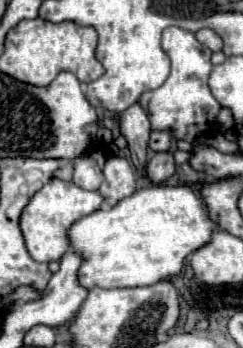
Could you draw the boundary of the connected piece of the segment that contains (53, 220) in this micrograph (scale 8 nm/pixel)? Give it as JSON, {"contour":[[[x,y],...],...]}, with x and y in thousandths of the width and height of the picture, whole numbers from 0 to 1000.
{"contour":[[[214,511],[173,546],[140,557],[140,569],[115,580],[115,592],[91,609],[82,655],[107,690],[107,713],[123,736],[148,753],[214,753],[247,747],[288,718],[288,684],[280,655],[321,638],[329,626],[395,609],[420,598],[420,557],[403,546],[346,546],[313,534],[305,523],[263,523],[239,511]]]}

